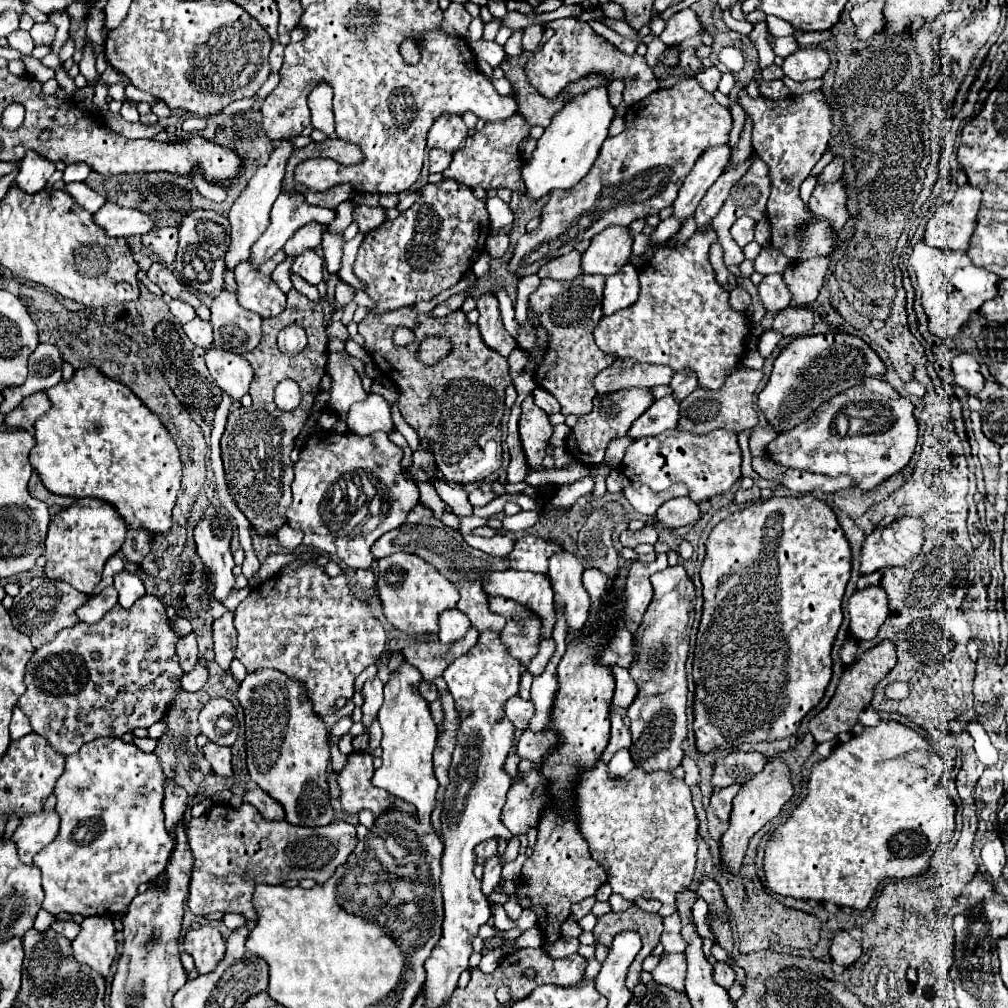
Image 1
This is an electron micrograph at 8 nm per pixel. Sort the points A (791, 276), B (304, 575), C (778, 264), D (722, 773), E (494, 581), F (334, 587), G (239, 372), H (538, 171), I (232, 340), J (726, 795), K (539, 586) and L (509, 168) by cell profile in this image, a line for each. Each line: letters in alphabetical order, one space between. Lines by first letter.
A
B F
C
D
E K
G
H
I
J
L

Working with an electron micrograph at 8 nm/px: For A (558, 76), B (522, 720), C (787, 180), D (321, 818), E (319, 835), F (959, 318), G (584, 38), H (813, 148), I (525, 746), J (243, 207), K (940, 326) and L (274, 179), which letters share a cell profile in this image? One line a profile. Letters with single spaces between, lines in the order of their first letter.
A G
B
C H
D
E
F K
I
J L

